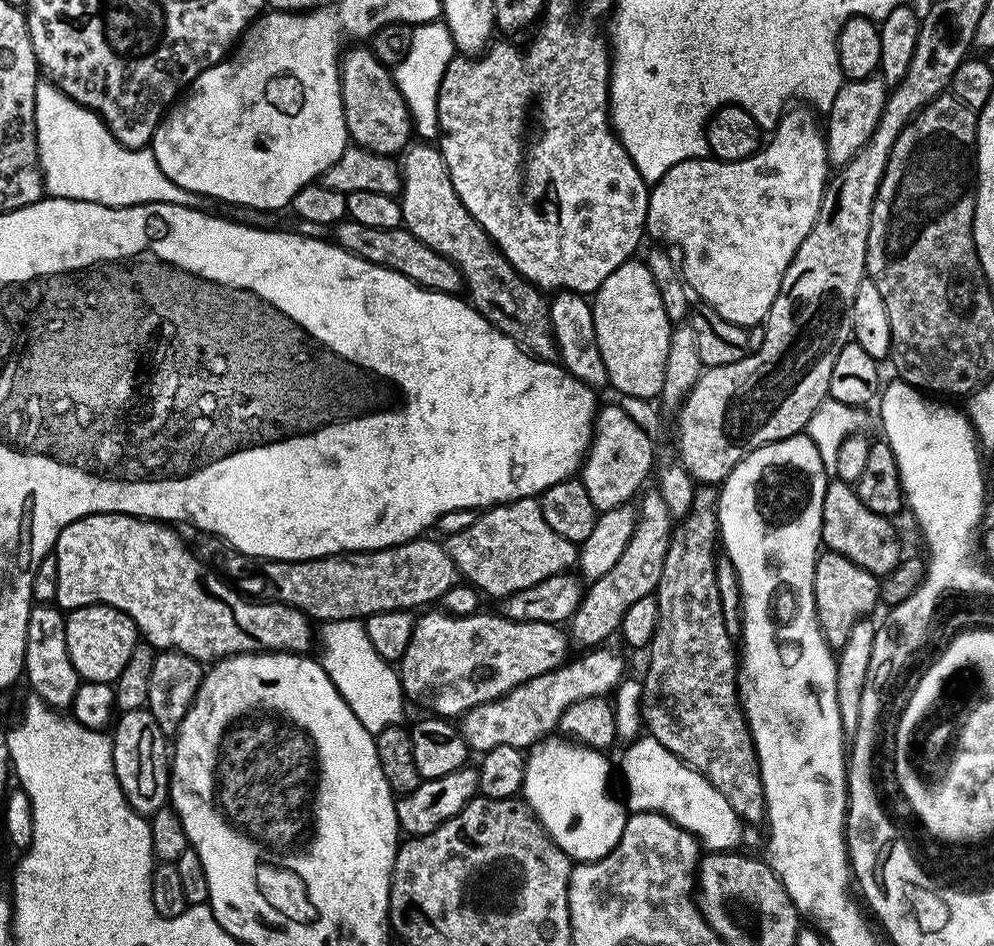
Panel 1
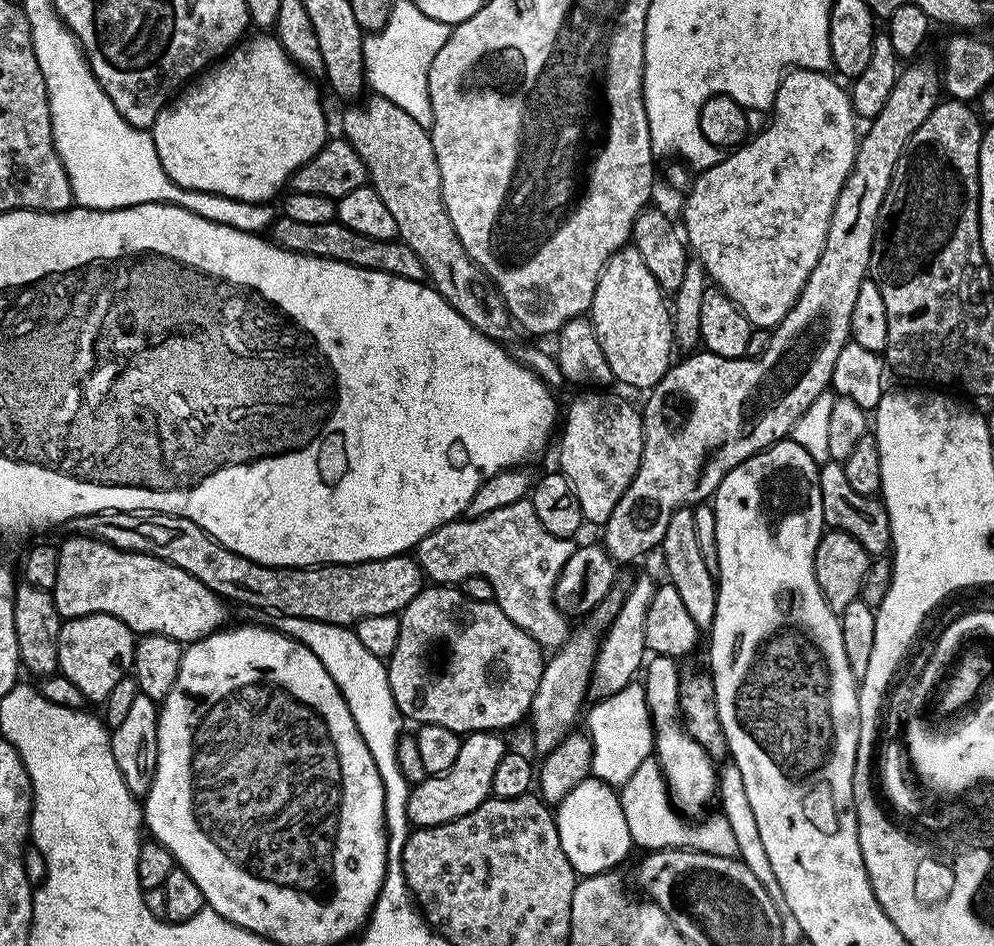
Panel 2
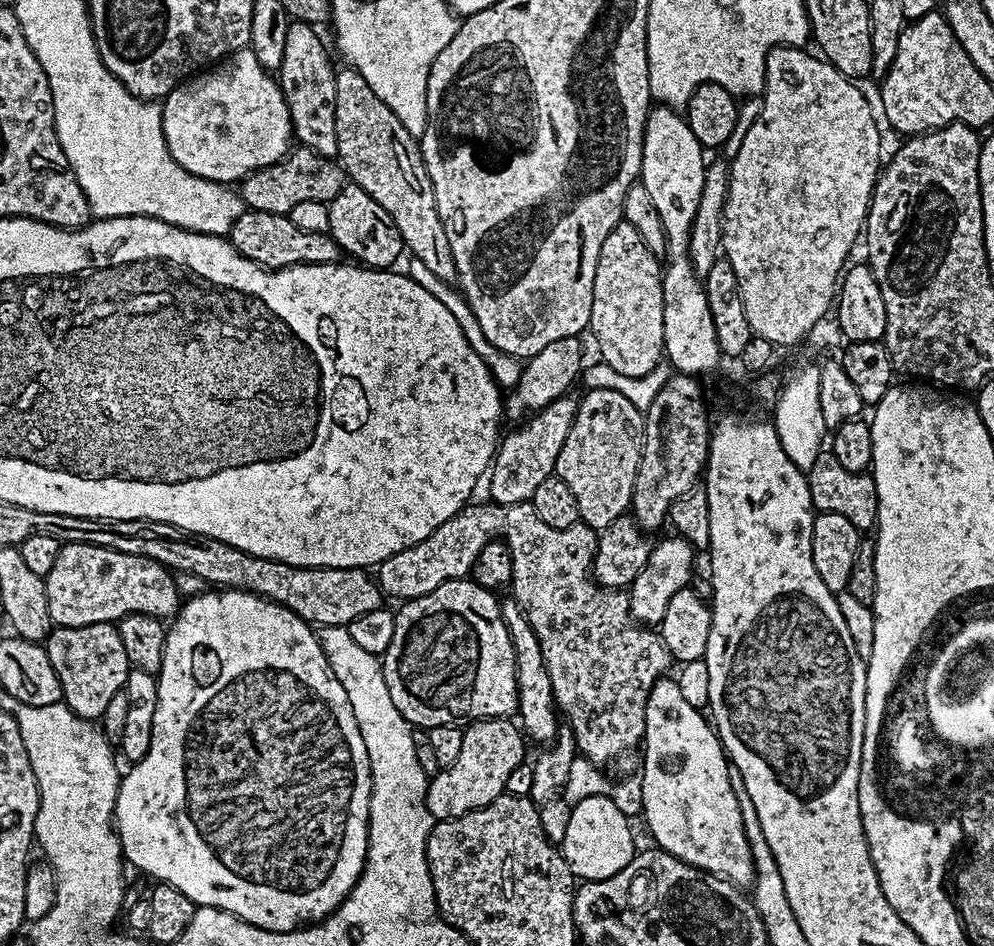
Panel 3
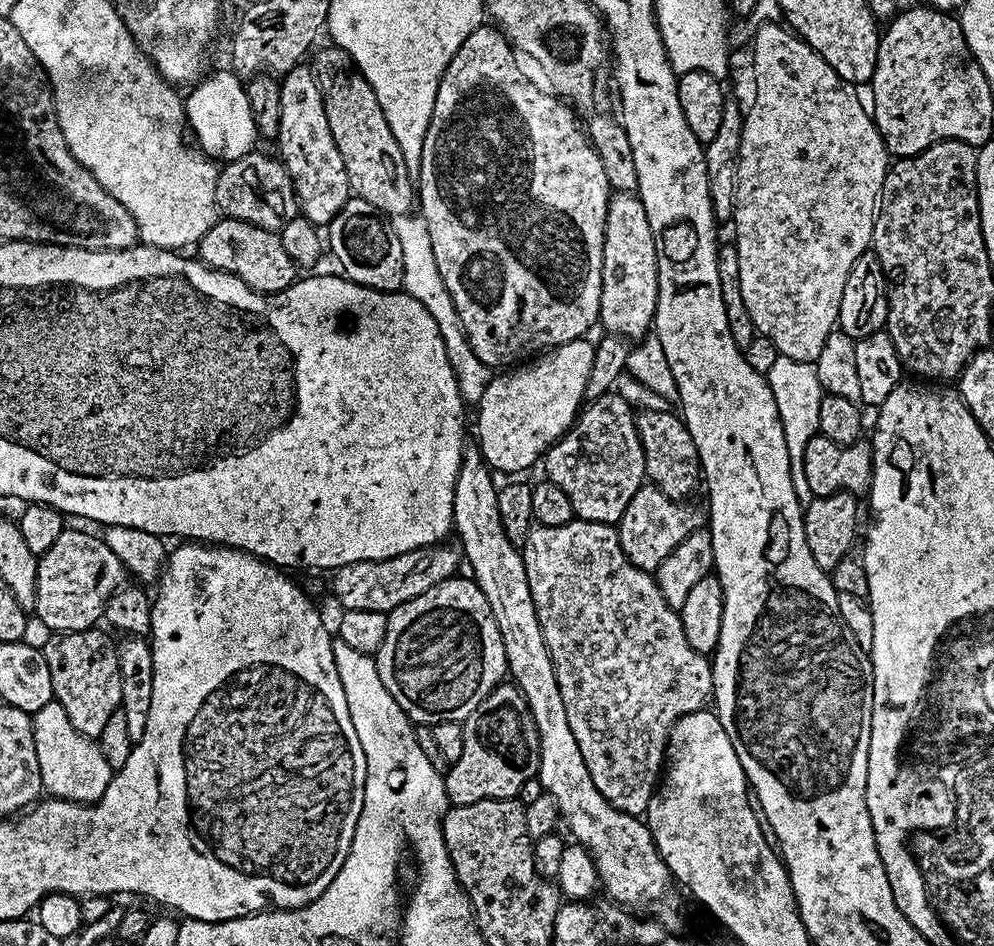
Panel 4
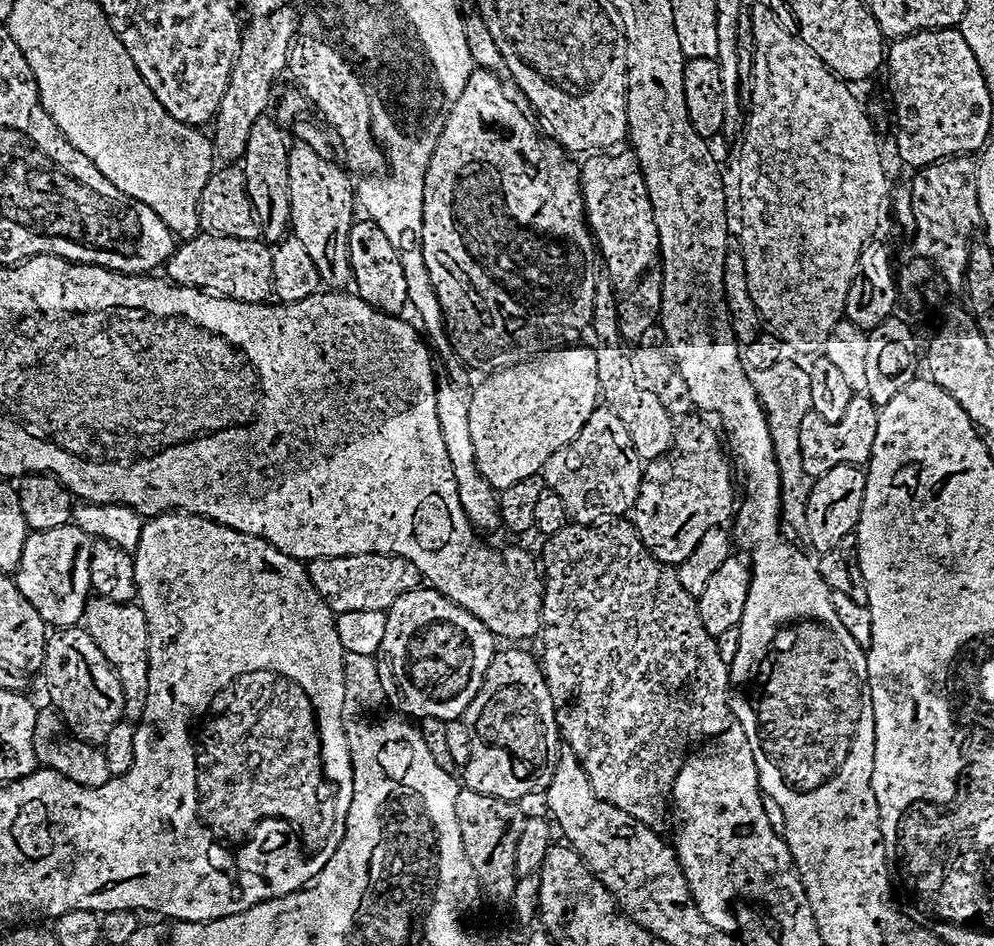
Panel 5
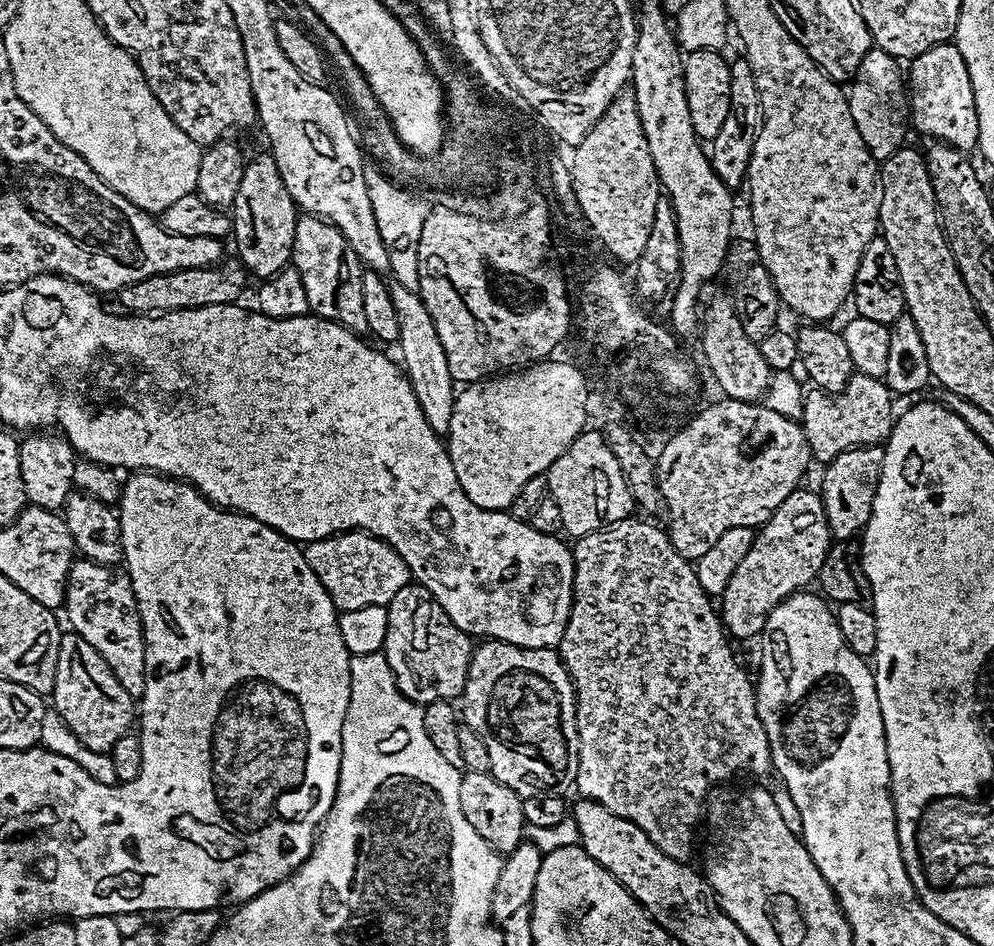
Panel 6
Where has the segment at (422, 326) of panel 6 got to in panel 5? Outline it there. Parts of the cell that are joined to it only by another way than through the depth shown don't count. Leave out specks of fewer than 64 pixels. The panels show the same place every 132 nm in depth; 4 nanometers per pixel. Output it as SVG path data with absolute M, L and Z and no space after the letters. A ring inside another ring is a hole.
M448 382L437 383L436 410L438 416L438 430L442 430L442 443L446 446L446 454L450 457L450 466L454 470L454 482L458 482L458 502L462 502L462 510L472 527L487 534L495 528L501 527L500 497L497 489L482 478L474 458L474 442L470 439L470 406L468 396L460 393L459 387Z

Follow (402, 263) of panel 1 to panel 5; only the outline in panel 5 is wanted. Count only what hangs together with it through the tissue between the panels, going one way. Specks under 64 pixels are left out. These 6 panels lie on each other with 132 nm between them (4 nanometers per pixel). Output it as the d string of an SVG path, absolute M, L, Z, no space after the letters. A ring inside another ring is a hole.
M197 231L195 236L177 243L175 252L166 261L166 276L173 284L203 288L206 292L231 300L263 304L272 296L271 257L271 247L263 239L247 240Z

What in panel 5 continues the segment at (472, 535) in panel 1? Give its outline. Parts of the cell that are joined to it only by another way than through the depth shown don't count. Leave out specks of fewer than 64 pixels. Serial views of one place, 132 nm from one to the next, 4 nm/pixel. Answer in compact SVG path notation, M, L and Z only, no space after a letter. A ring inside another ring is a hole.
M612 518L597 524L577 524L569 522L562 530L547 537L544 543L544 564L542 560L542 579L544 581L544 601L540 615L540 652L538 659L544 670L546 686L550 690L550 698L554 702L556 724L567 751L575 754L578 762L586 770L586 778L590 778L590 786L600 800L618 806L618 810L626 810L648 828L659 829L664 816L669 815L672 787L678 778L678 770L683 766L690 750L701 742L707 741L719 732L723 732L730 723L730 664L720 653L717 637L706 634L706 626L702 626L702 618L698 618L696 597L682 590L682 582L678 582L678 574L671 564L655 560L646 550L642 538L638 538L638 530L628 518ZM381 552L323 556L307 561L306 567L314 590L318 590L333 614L346 610L387 610L394 601L402 598L402 594L422 584L422 577L414 562Z

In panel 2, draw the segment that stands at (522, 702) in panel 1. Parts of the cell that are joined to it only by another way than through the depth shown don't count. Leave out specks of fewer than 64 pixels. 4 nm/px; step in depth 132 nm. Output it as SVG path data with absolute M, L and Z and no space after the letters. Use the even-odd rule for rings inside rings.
M640 576L629 587L624 596L622 610L608 625L598 644L596 666L592 669L590 692L593 697L603 698L622 690L637 679L646 660L646 610L650 610L650 602L654 598L657 581L648 576Z

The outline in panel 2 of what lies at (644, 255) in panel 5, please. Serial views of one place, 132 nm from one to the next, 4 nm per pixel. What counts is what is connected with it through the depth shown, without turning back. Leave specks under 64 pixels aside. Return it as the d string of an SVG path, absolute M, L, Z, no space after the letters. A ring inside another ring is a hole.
M622 247L606 262L594 290L590 319L606 362L620 384L651 390L668 373L674 360L670 304L636 248Z

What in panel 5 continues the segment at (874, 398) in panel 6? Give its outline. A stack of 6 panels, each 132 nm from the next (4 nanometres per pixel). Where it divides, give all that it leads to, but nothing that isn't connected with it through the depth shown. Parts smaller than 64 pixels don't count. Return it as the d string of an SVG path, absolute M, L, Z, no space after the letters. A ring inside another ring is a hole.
M854 394L850 398L850 406L846 406L846 414L838 418L838 422L826 422L826 418L818 418L816 412L810 411L806 418L802 418L802 426L798 426L798 450L802 453L802 470L815 478L826 474L826 470L834 466L867 465L874 450L874 434L878 434L878 408L867 394Z

